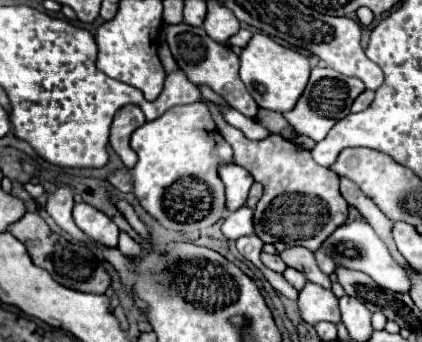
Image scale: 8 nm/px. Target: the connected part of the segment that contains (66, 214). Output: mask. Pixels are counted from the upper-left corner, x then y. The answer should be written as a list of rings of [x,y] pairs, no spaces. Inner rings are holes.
[[[62,186],[62,188],[56,188],[54,192],[48,194],[48,200],[46,200],[46,212],[54,218],[54,222],[66,230],[70,236],[74,238],[80,238],[80,240],[88,240],[86,234],[74,224],[72,220],[72,206],[74,206],[74,200],[72,200],[74,192],[68,188],[68,186]]]

